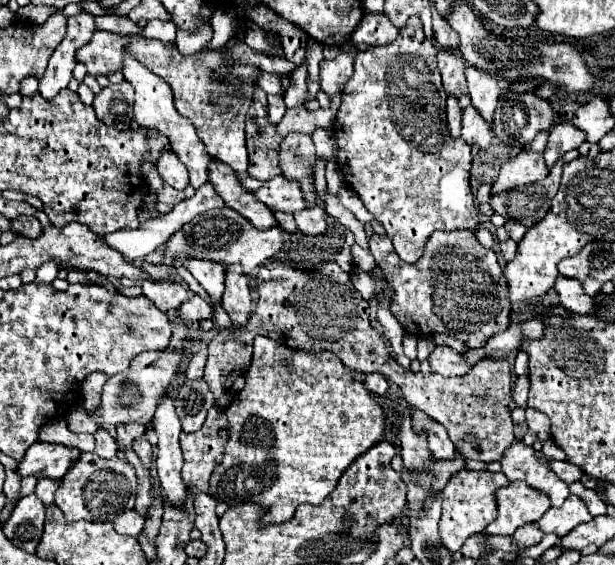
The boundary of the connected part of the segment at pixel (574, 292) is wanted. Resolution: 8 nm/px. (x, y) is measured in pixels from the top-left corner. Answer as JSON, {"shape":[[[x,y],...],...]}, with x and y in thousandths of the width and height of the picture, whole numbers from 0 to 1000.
{"shape":[[[907,488],[901,510],[904,510],[907,524],[911,524],[911,538],[924,552],[937,552],[937,556],[966,552],[966,527],[959,527],[959,524],[953,524],[946,517],[946,503],[940,503],[940,496],[920,492],[920,488]]]}

